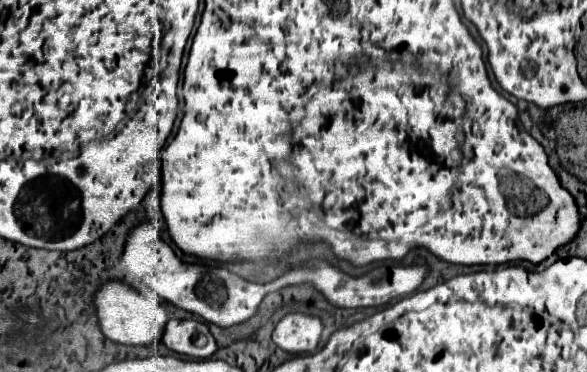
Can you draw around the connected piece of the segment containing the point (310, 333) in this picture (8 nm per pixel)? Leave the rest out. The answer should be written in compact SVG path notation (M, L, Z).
M304 312L286 314L274 328L272 340L290 354L312 354L318 350L322 320Z

